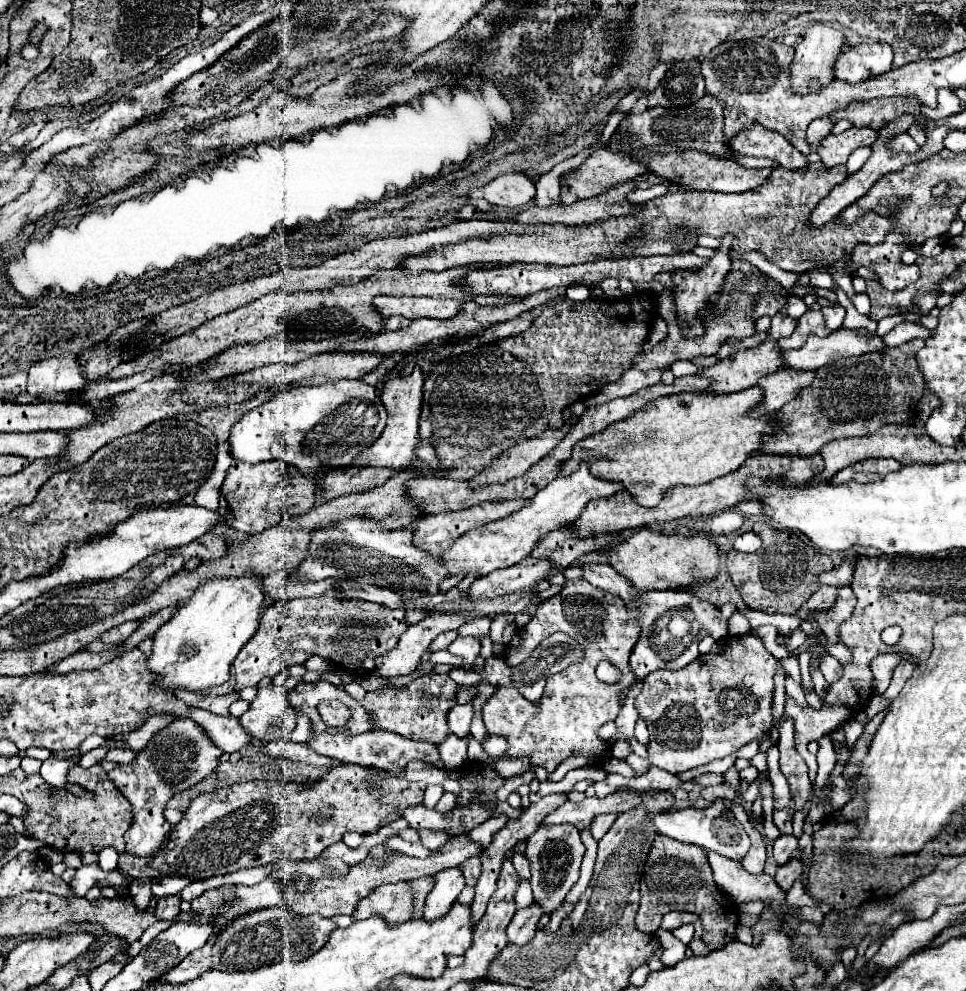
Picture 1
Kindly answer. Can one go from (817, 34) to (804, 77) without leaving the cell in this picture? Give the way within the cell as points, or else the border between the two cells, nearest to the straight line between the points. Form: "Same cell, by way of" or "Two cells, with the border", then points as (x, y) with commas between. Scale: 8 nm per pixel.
Same cell, by way of (808, 56)

